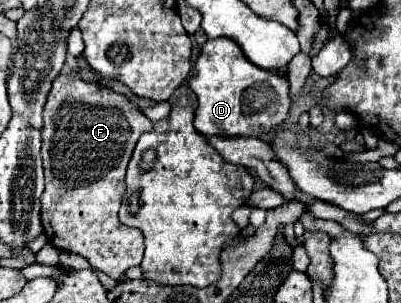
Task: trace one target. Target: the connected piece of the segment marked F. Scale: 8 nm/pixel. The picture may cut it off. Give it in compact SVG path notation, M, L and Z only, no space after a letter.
M78 71L58 75L52 83L52 91L44 107L42 127L42 163L46 177L46 191L42 193L42 225L54 247L86 257L94 269L104 271L112 279L118 279L126 269L140 265L144 255L142 231L122 225L118 221L118 209L122 193L126 191L126 165L138 137L150 129L152 121L130 99L98 83L78 79Z

